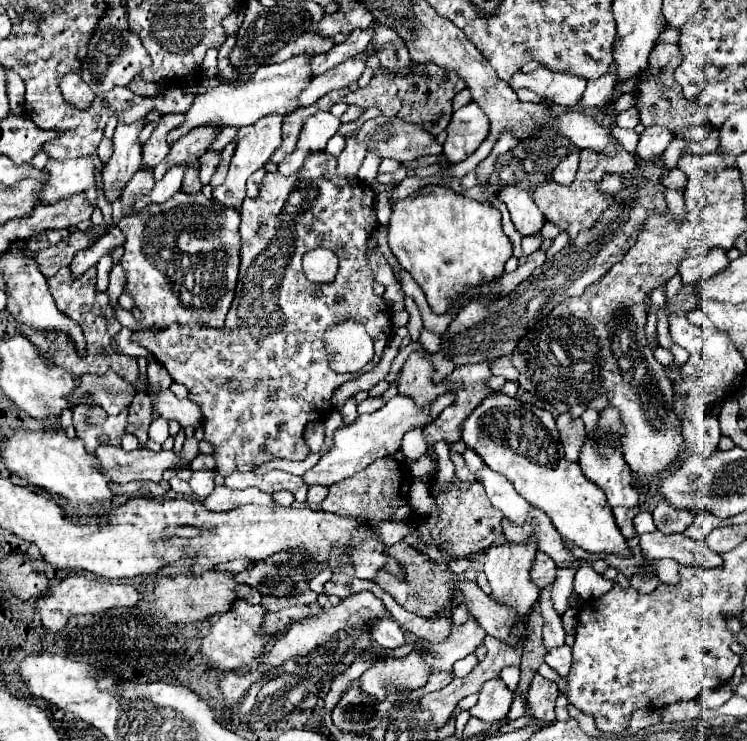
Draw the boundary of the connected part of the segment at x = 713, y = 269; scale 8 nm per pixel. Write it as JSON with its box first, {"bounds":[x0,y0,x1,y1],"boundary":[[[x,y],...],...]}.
{"bounds":[678,248,730,284],"boundary":[[[712,248],[708,254],[686,258],[684,262],[680,262],[678,272],[680,272],[684,284],[694,284],[698,280],[708,280],[708,278],[716,276],[728,264],[730,264],[728,250]]]}

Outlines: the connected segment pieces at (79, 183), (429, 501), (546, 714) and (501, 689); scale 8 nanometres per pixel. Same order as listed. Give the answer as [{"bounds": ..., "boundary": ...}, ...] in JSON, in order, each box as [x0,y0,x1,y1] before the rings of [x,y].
[{"bounds":[40,156,94,204],"boundary":[[[88,156],[64,162],[50,160],[48,186],[40,192],[40,200],[44,204],[58,202],[60,198],[80,194],[90,186],[94,186],[94,172],[92,172],[92,160]]]},{"bounds":[407,478,438,515],"boundary":[[[413,478],[409,490],[407,504],[414,512],[426,515],[438,511],[438,507],[428,493],[428,487],[421,478]]]},{"bounds":[528,674,558,722],"boundary":[[[540,674],[534,676],[532,686],[528,690],[528,706],[532,714],[542,722],[554,722],[554,702],[558,696],[558,688],[554,682],[542,678]]]},{"bounds":[470,678,514,722],"boundary":[[[502,678],[488,680],[480,690],[478,704],[470,710],[470,716],[476,716],[484,722],[504,720],[510,712],[510,704],[514,700],[512,690],[502,682]]]}]

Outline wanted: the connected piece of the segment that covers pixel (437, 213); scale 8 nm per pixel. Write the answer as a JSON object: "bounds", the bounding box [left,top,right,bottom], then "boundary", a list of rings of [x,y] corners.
{"bounds":[388,186,512,314],"boundary":[[[432,186],[392,206],[388,244],[398,264],[416,280],[434,314],[444,314],[468,288],[504,274],[512,244],[502,232],[494,206],[466,198],[452,188]]]}

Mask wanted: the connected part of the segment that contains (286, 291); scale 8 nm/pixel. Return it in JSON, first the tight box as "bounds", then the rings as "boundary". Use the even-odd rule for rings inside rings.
{"bounds":[132,152,392,476],"boundary":[[[326,152],[308,154],[302,168],[292,176],[268,172],[260,182],[260,194],[256,198],[246,198],[240,208],[242,262],[236,294],[224,326],[216,330],[200,324],[170,324],[166,328],[144,328],[132,334],[132,342],[156,356],[172,380],[190,390],[188,398],[204,416],[204,440],[214,448],[212,456],[220,476],[254,470],[274,458],[304,460],[310,454],[310,448],[304,442],[304,428],[310,422],[326,420],[332,410],[330,398],[334,390],[344,382],[354,380],[354,374],[336,374],[328,368],[324,350],[324,332],[328,326],[334,326],[344,318],[358,320],[368,330],[376,348],[376,358],[364,370],[378,366],[388,344],[384,332],[392,332],[392,320],[384,298],[376,296],[372,290],[374,274],[370,272],[366,258],[370,232],[378,226],[374,198],[376,192],[368,184],[338,176],[336,158]],[[314,248],[328,248],[338,256],[340,268],[332,284],[316,286],[304,276],[302,256]]]}

